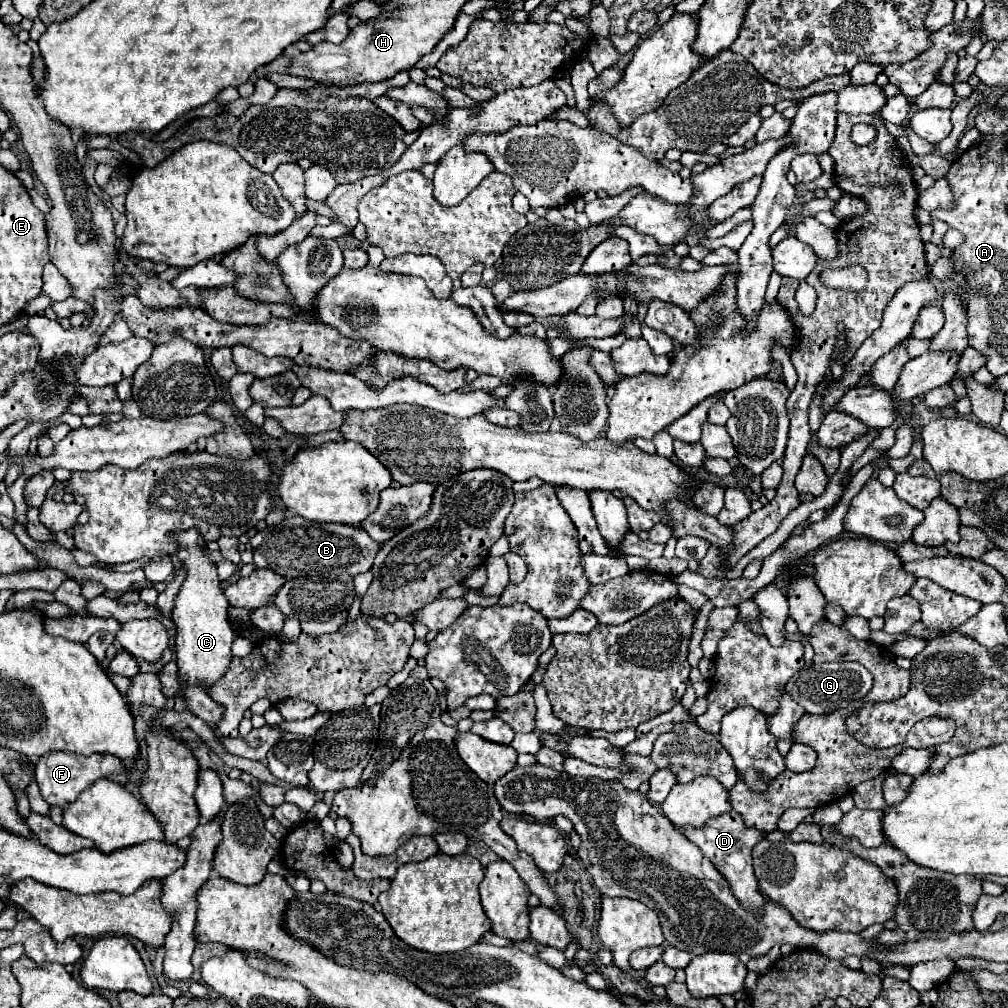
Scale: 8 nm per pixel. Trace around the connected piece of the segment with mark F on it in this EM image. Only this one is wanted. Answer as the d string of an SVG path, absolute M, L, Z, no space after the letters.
M51 751L43 755L35 765L35 781L41 789L43 799L49 805L57 805L57 807L61 807L67 801L75 801L75 797L81 791L89 789L97 779L103 779L113 773L127 773L125 763L115 755L99 755L99 753L97 755L75 755L75 753Z

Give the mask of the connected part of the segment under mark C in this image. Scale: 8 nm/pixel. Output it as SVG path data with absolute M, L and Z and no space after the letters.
M191 527L187 531L171 531L169 539L179 545L173 557L181 561L181 569L187 573L175 597L171 615L175 623L175 661L179 667L179 679L183 679L183 683L195 683L209 689L225 675L233 659L231 643L235 641L235 631L227 619L229 603L219 589L217 565L207 557L207 545L203 543L199 529Z

